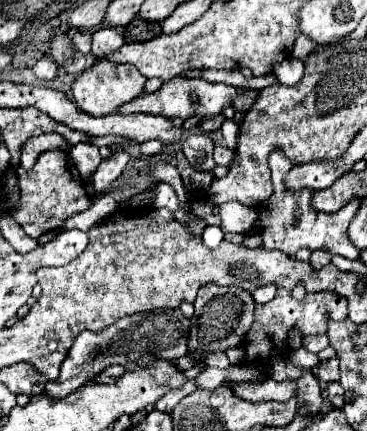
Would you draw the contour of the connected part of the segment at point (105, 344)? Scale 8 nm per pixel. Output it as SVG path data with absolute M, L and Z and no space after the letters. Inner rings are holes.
M167 309L167 311L153 311L141 313L133 317L123 317L115 325L103 329L101 333L83 331L69 351L67 359L61 365L61 375L57 381L49 381L45 393L53 399L63 399L69 393L77 391L79 387L93 381L95 375L105 371L111 365L125 365L127 361L137 361L141 355L151 353L157 359L179 359L187 353L191 319L181 313L181 309Z

